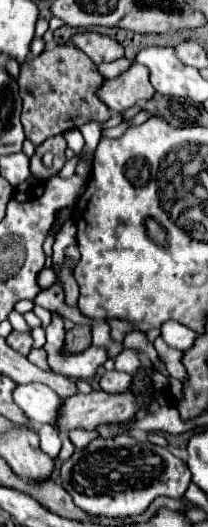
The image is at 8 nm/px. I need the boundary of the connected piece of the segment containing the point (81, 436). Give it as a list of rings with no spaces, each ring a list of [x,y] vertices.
[[[75,429],[69,433],[69,439],[73,439],[75,447],[87,447],[93,439],[99,437],[99,431],[85,431],[85,429]]]

